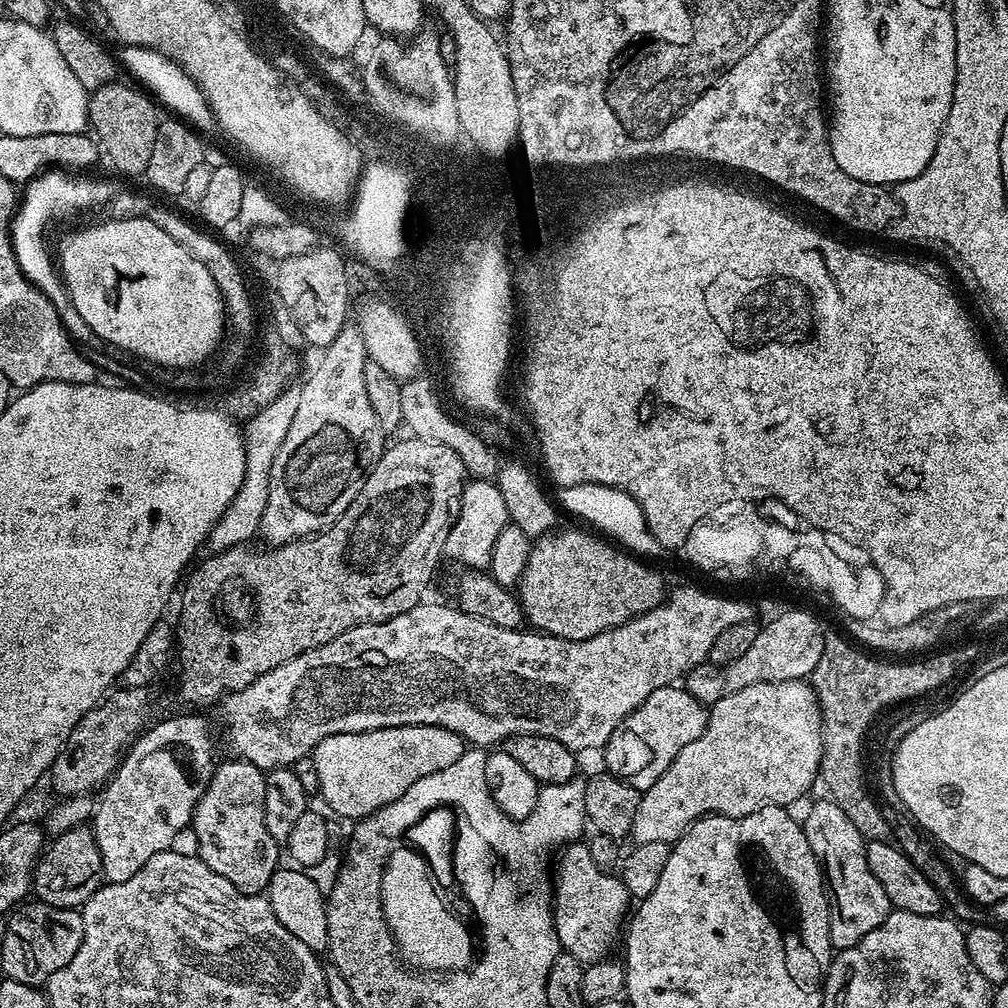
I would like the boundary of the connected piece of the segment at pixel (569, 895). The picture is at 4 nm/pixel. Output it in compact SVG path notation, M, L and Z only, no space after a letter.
M573 842L563 849L560 861L554 868L552 917L560 947L567 955L587 966L605 959L616 939L622 936L626 917L630 912L628 888L619 875L605 870L590 858L587 843Z

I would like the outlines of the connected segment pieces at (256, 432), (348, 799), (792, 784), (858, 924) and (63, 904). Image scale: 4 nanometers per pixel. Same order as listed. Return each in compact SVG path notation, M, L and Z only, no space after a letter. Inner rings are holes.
M289 386L276 402L243 425L246 474L242 478L238 494L234 494L230 506L226 506L208 536L206 544L213 553L236 548L239 544L251 541L251 536L255 537L259 533L262 514L266 510L266 498L270 494L270 470L274 466L278 446L282 446L286 433L290 431L290 422L294 422L294 414L298 414L299 397L299 387Z
M394 726L354 734L330 734L312 752L318 770L319 795L328 808L355 822L377 812L382 806L402 798L418 778L454 766L466 751L466 741L442 726Z
M807 679L787 680L786 682L758 682L754 686L746 686L746 690L738 690L738 694L726 694L718 703L711 705L706 722L706 730L694 742L682 746L678 758L670 762L670 766L654 782L654 786L647 788L647 795L643 797L641 804L638 806L636 815L637 825L643 826L648 824L656 815L659 814L660 808L656 805L656 800L652 796L676 796L672 800L672 816L676 819L677 833L684 833L688 826L704 816L745 816L754 814L754 810L762 810L766 806L785 806L795 799L808 796L811 793L812 783L816 784L820 775L820 760L823 758L823 718L820 716L819 702L816 700L816 692Z
M829 798L817 799L813 803L802 827L806 842L810 842L810 850L814 850L816 861L820 863L820 871L830 893L828 921L832 947L839 950L854 946L866 938L870 930L882 926L889 912L893 911L890 898L886 898L886 890L882 890L878 878L870 874L870 862L866 862L868 845L845 811Z
M91 827L71 828L55 837L41 852L32 872L31 891L36 892L35 899L41 904L59 908L83 909L89 898L100 889L104 880L102 854L98 850L96 833Z

